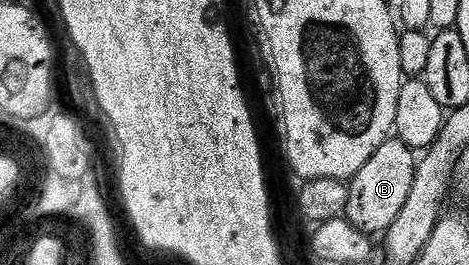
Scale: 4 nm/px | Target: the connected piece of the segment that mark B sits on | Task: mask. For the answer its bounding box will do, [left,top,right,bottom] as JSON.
[345,137,418,233]

